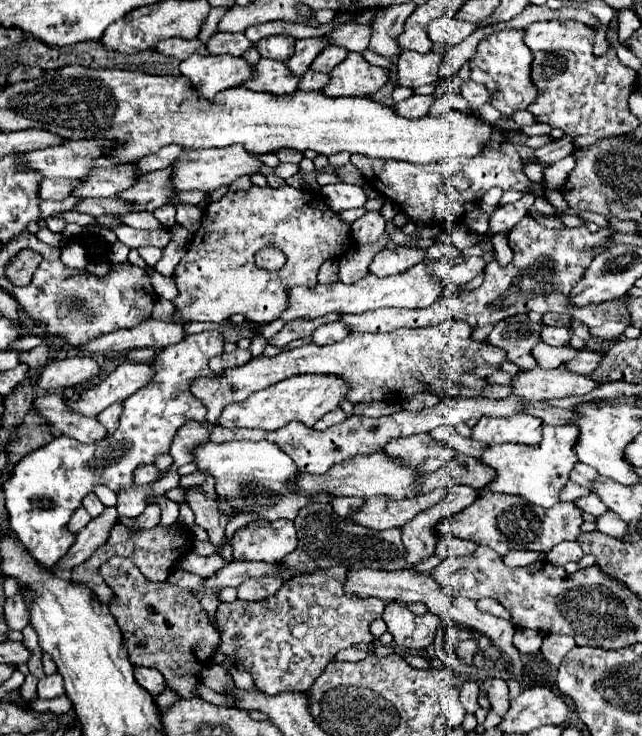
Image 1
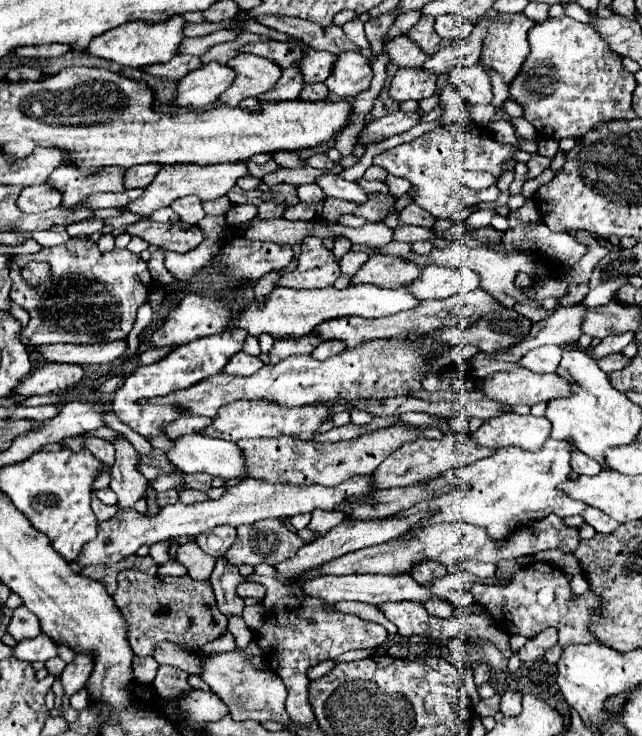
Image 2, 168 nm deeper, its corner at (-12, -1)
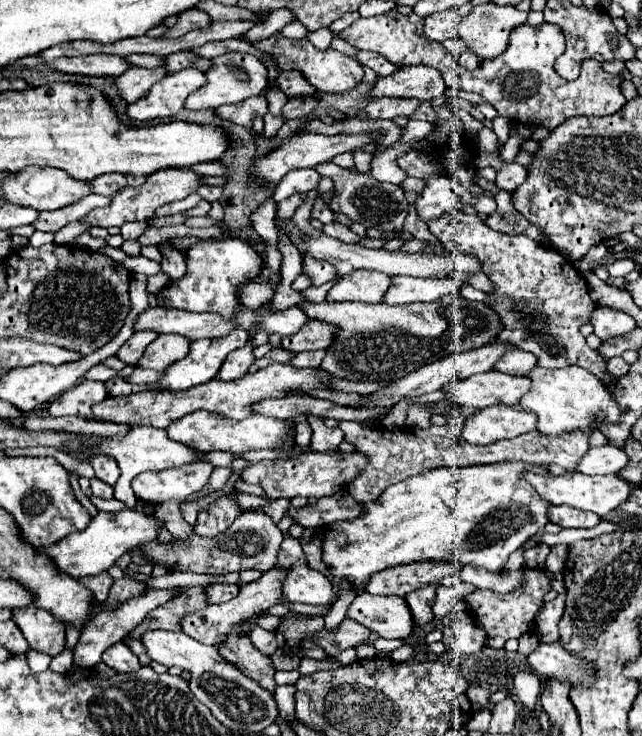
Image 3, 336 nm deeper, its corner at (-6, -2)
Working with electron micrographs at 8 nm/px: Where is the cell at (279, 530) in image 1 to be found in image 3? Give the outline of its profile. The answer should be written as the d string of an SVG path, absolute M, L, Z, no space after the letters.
M244 511L238 515L238 519L230 525L228 531L222 535L216 535L212 539L198 537L196 533L190 535L188 541L174 541L172 545L160 545L158 541L146 543L142 547L134 547L130 553L146 553L154 563L164 563L168 569L180 569L180 571L194 571L194 573L212 573L212 575L226 575L242 569L258 569L268 571L278 561L278 551L282 543L282 531L276 527L276 523L262 511Z

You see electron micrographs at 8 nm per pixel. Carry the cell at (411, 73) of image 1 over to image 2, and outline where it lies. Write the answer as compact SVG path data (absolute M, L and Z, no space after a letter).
M420 68L398 70L388 90L388 94L396 102L404 102L404 100L420 102L424 98L430 98L434 92L436 92L436 82L432 82L432 78L424 78L424 74L420 74Z

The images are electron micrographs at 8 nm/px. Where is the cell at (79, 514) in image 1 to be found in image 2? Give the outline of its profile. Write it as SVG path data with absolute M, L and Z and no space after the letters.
M92 496L92 510L94 510L98 522L104 522L104 520L116 516L120 508L118 508L118 506L106 506L106 504L102 504L96 496Z

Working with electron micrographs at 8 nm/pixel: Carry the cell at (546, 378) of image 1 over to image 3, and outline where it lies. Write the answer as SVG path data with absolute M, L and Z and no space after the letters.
M490 371L462 381L452 381L446 389L448 399L452 399L456 405L484 409L492 405L516 405L522 395L530 391L530 379Z

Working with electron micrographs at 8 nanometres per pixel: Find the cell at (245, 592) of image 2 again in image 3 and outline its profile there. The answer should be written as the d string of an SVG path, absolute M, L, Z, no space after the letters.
M214 583L206 587L208 593L208 603L224 603L230 601L238 595L240 587L238 585L228 585L228 583Z

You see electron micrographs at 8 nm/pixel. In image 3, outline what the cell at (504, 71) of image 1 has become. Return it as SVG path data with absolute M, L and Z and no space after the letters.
M486 3L474 7L468 17L460 19L456 31L466 47L472 49L480 61L486 61L506 51L510 31L518 25L524 25L526 19L528 13L518 11L516 7L498 7L494 3Z

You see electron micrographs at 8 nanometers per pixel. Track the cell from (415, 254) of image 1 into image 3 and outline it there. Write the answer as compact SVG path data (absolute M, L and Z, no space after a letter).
M358 269L350 275L340 277L340 281L328 291L326 301L364 301L378 303L392 283L390 275L382 275L378 271Z

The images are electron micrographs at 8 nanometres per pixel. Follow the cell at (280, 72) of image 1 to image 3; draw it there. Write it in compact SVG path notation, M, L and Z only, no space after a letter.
M226 53L212 61L212 67L206 71L206 79L206 85L186 99L188 109L216 109L224 103L238 103L252 95L260 95L268 85L268 71L254 55Z

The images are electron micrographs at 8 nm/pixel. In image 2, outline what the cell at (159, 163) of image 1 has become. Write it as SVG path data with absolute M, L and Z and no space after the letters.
M134 166L134 168L128 170L126 176L124 176L123 184L125 189L145 189L148 184L156 178L156 172L158 172L160 168L162 168L162 166Z

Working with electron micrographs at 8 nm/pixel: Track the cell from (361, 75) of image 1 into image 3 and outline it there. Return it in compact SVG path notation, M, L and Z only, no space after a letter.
M276 33L268 39L262 39L262 41L254 43L254 47L262 49L264 53L270 53L282 71L286 71L286 69L302 71L304 77L308 79L308 83L318 89L318 93L344 93L344 91L350 91L364 77L362 65L356 59L352 59L348 55L342 55L334 49L318 51L316 47L312 47L312 43L308 39L286 39L286 37Z

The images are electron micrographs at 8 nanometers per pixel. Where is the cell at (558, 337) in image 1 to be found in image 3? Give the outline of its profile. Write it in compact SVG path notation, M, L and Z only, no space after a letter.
M534 367L528 377L532 379L532 389L522 397L520 405L538 415L538 431L542 431L542 435L564 435L570 431L586 431L590 435L598 429L600 413L606 413L604 423L618 423L622 415L610 389L604 387L596 375L582 367Z

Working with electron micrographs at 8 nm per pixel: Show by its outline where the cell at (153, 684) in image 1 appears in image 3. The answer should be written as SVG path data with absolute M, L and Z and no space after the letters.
M124 641L108 647L106 653L102 655L102 661L106 665L110 665L118 673L134 673L134 671L138 671L142 667L138 657L130 651L130 647Z

